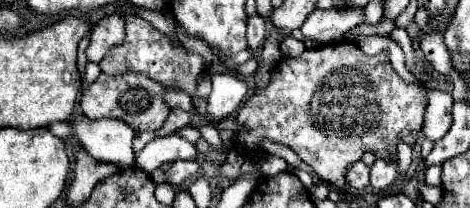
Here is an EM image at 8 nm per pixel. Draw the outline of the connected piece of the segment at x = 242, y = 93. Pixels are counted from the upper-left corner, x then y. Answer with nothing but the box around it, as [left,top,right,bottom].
[206,73,248,123]

